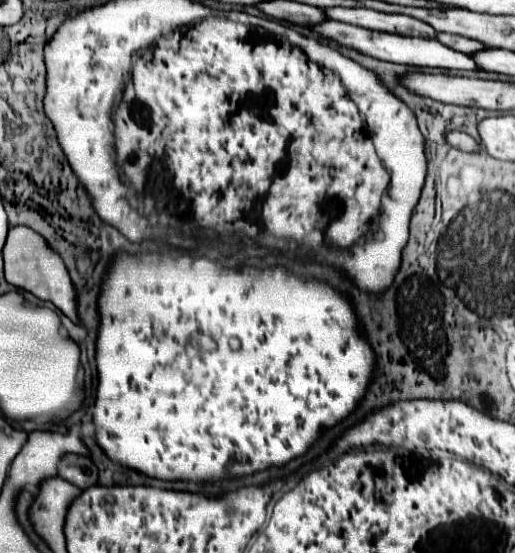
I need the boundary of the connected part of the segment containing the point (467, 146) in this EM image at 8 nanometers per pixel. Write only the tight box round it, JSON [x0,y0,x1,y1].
[447,132,481,152]

